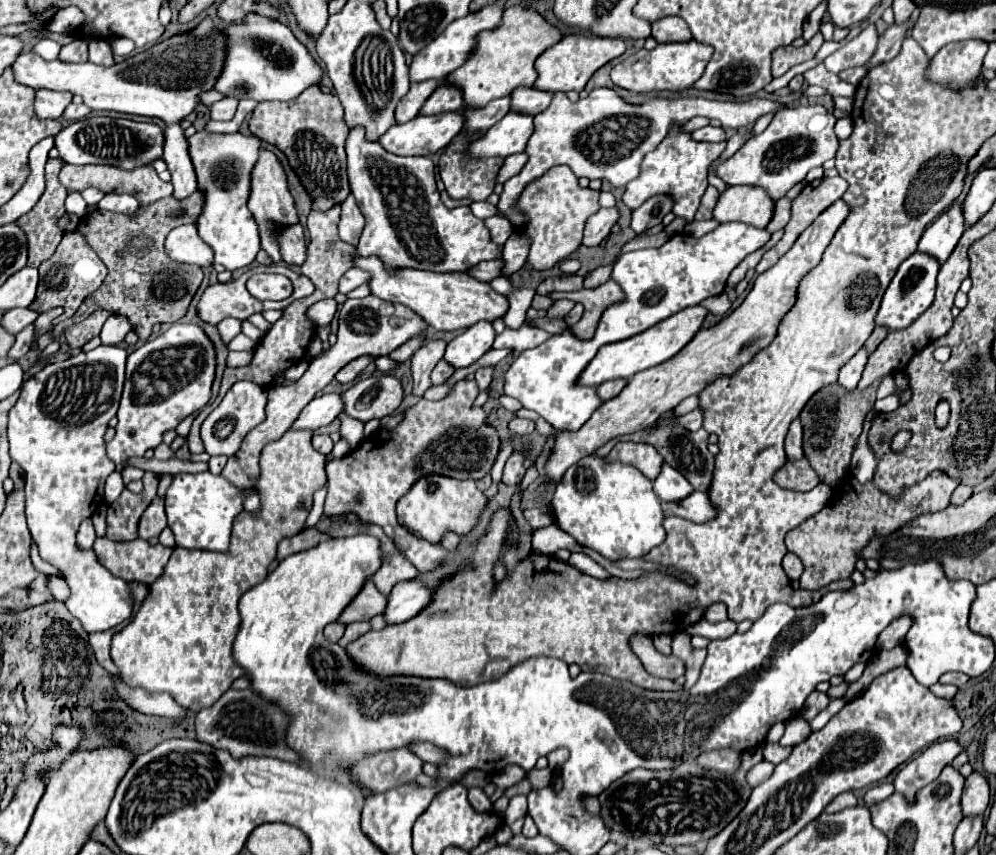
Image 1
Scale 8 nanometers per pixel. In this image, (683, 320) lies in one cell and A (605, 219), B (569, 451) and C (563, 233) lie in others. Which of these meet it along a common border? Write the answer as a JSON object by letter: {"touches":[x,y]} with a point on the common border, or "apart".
{"A":"apart","B":{"touches":[670,358]},"C":"apart"}

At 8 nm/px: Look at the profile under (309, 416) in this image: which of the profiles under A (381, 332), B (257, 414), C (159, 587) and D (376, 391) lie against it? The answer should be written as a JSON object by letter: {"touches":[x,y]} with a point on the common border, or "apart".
{"A":{"touches":[303,408]},"B":"apart","C":{"touches":[302,428]},"D":{"touches":[343,402]}}

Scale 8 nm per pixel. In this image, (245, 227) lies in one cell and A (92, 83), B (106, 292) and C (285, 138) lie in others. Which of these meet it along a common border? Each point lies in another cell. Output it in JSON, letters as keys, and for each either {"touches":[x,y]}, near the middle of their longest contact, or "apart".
{"A":{"touches":[192,164]},"B":{"touches":[202,204]},"C":{"touches":[255,136]}}

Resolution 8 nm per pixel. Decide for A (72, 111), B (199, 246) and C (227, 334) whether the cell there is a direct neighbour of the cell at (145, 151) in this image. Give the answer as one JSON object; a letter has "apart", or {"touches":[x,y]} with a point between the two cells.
{"A":{"touches":[81,118]},"B":"apart","C":"apart"}

